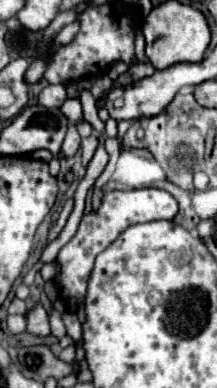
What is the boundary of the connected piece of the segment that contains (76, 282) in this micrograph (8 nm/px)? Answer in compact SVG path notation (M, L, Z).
M139 188L127 192L107 192L103 196L103 204L97 212L89 212L81 220L81 230L61 248L57 262L61 264L59 286L63 286L63 296L69 300L69 308L75 310L79 302L83 302L87 292L87 280L93 270L93 262L99 252L103 252L125 228L139 222L153 222L153 220L173 220L177 214L177 200L159 188Z

